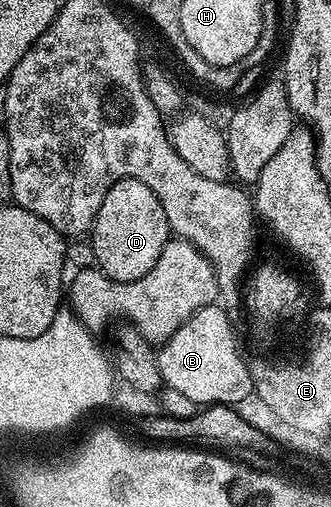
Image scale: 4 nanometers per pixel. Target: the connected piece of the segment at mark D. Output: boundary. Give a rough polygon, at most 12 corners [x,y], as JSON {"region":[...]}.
{"region":[[120,180],[95,214],[96,267],[122,284],[159,262],[167,214],[143,182]]}

